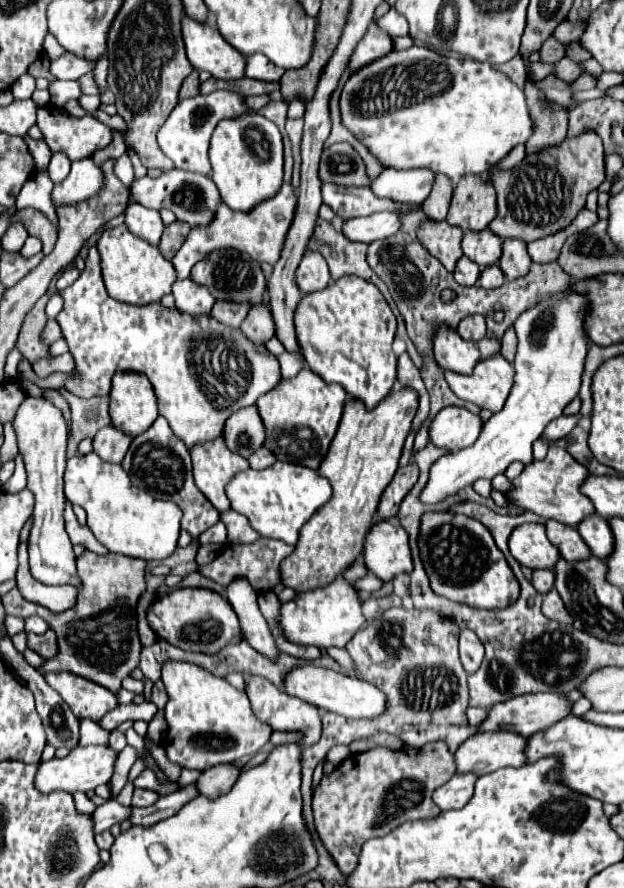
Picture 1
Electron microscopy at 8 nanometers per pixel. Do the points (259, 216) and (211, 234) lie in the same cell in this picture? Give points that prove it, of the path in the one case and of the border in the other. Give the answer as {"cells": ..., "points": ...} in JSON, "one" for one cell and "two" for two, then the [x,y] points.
{"cells":"one","points":[[238,232]]}

